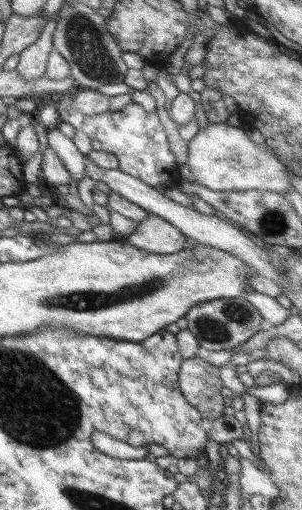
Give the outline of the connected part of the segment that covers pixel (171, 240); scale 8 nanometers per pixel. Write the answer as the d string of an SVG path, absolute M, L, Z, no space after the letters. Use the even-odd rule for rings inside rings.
M147 217L141 221L125 241L145 253L173 255L183 251L183 233L159 217Z

